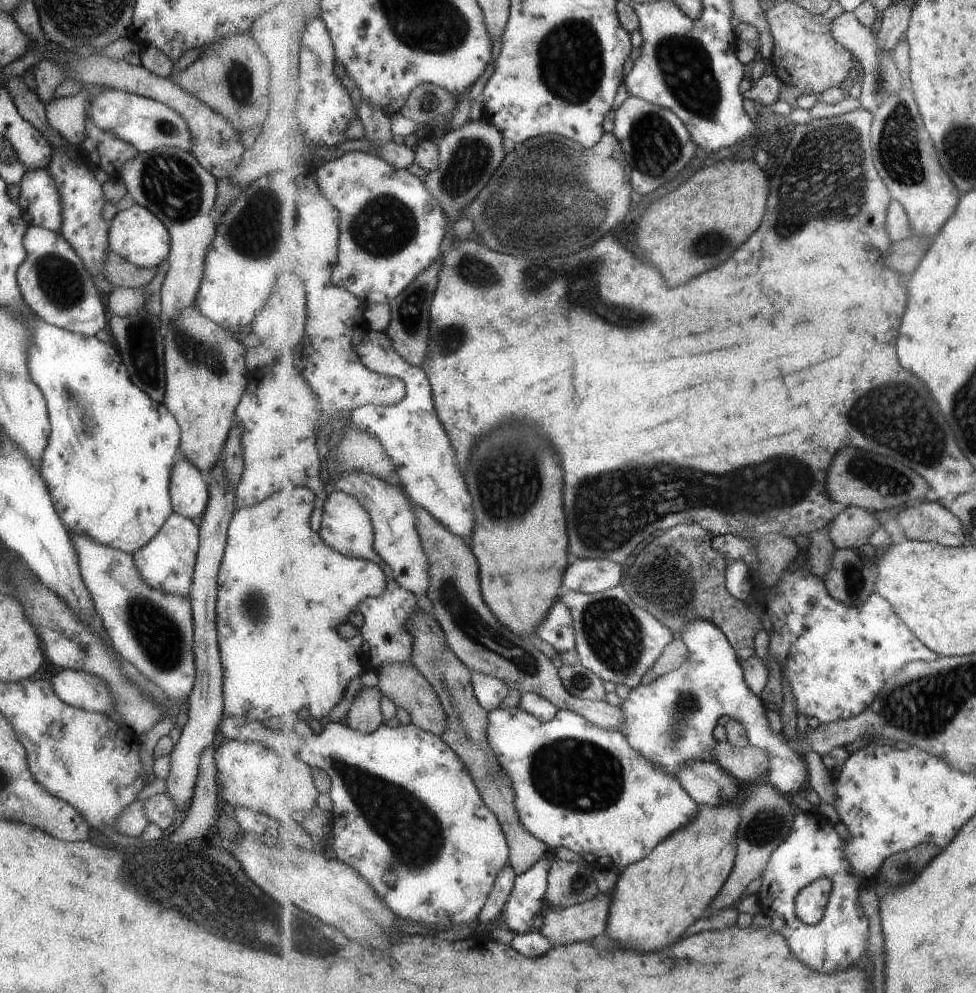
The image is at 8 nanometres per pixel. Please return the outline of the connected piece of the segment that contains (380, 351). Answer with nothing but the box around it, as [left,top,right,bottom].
[348,329,475,547]

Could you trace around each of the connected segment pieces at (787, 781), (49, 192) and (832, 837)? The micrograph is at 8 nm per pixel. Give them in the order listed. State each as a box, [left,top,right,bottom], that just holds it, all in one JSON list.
[[617,617,810,796],[18,169,61,231],[758,811,869,972]]

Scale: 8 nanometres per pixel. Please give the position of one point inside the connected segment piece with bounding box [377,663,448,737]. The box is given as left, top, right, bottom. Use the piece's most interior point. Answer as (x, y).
(404, 685)

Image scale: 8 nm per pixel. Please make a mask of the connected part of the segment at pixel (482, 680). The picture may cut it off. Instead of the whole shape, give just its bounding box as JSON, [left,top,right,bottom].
[471,671,511,712]

